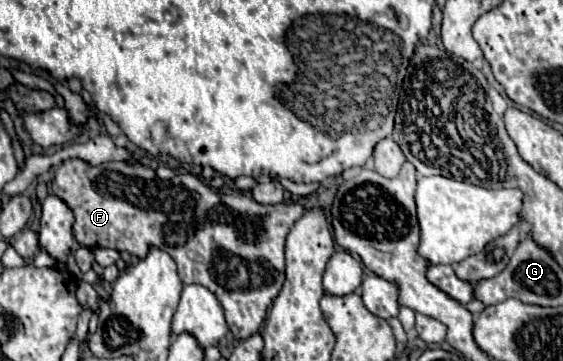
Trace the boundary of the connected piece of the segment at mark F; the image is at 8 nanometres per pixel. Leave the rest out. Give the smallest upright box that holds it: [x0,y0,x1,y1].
[52,159,306,339]

